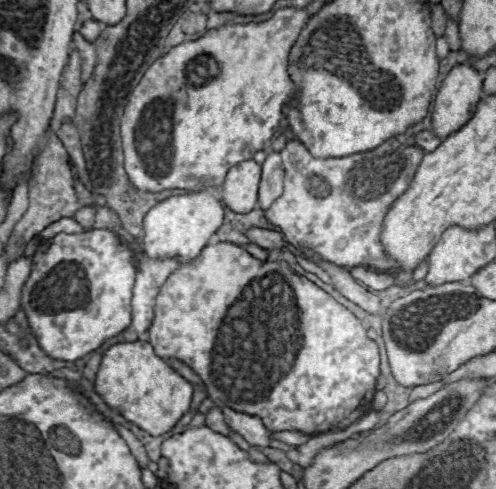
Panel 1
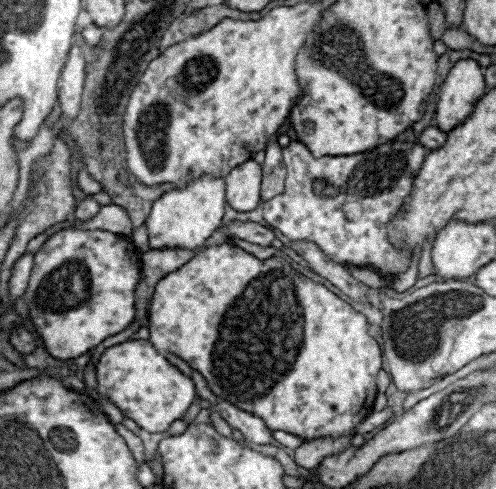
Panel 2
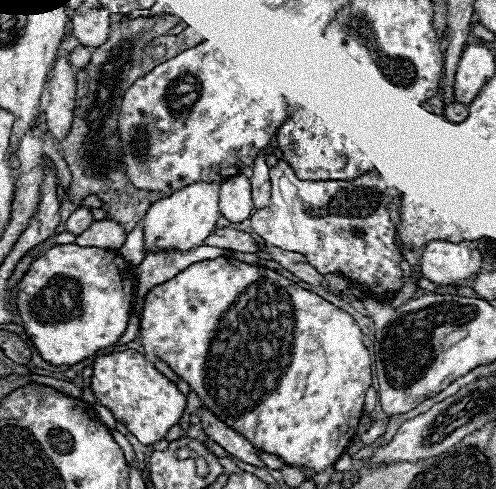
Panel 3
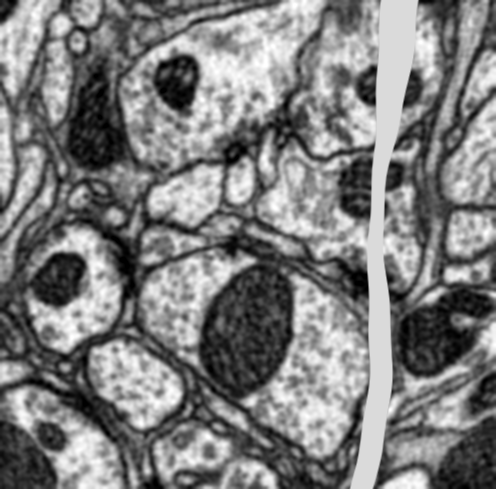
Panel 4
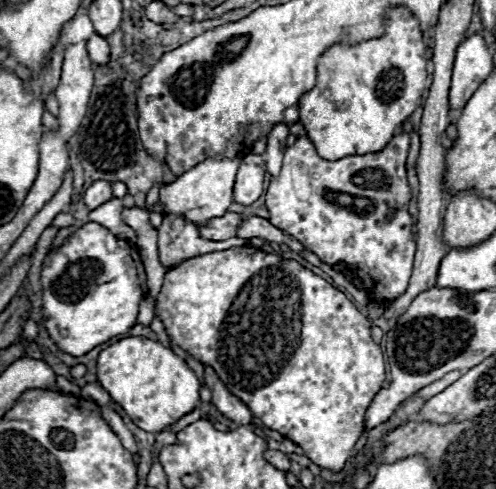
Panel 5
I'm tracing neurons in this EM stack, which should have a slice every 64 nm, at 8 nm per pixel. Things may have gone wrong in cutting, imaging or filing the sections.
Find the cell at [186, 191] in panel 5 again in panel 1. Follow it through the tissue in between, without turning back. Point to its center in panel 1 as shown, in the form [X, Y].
[180, 227]

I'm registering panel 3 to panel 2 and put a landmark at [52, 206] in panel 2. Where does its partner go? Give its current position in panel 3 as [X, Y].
[39, 224]

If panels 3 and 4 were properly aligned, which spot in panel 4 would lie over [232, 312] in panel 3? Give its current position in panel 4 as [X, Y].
[224, 300]

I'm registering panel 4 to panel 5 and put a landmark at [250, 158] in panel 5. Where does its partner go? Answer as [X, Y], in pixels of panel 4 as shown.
[243, 157]

